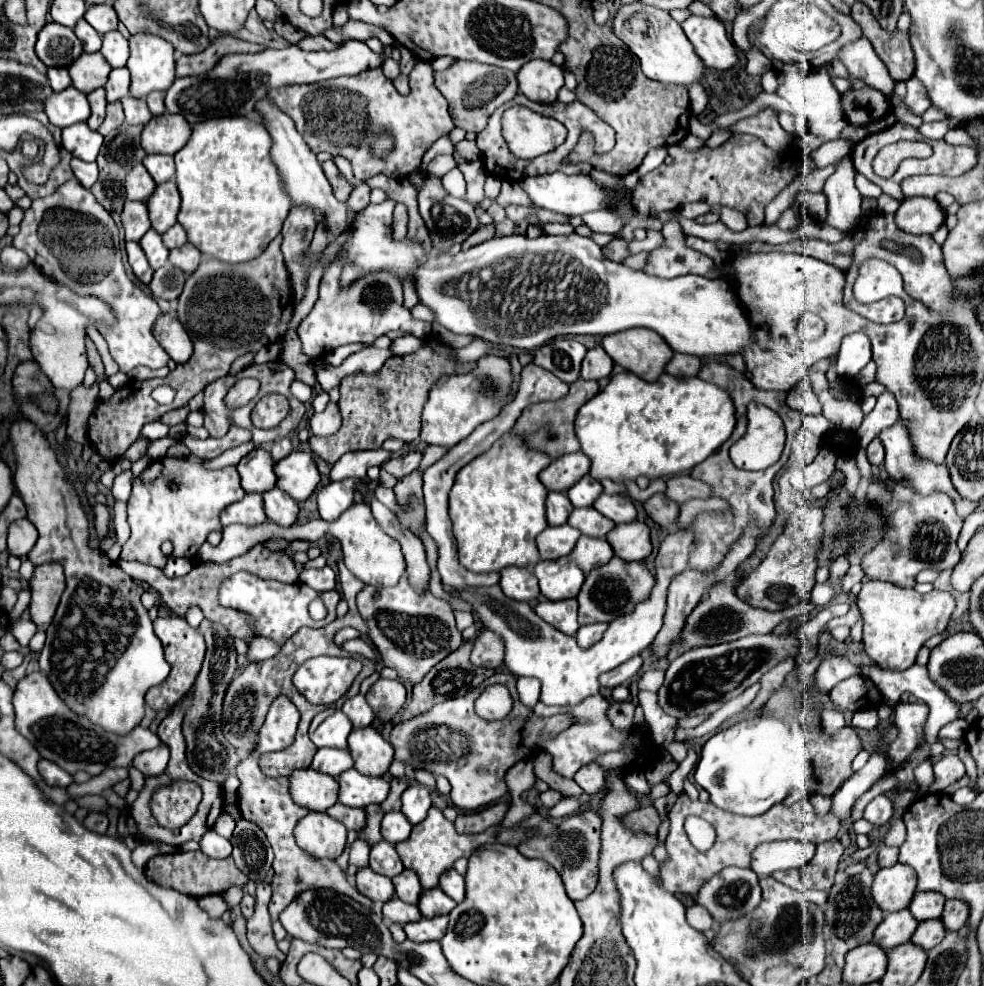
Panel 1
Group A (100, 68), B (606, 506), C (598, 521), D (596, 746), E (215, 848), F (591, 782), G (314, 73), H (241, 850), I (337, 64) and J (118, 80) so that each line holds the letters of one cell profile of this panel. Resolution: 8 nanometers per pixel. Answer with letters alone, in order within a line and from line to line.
A
B
C
D
E
F
G I
H
J

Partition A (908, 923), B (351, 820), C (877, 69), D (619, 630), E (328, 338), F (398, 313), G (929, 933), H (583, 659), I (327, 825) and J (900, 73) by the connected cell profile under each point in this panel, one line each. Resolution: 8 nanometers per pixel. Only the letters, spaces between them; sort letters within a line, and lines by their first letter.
A
B
C
D H
E F
G
I
J

